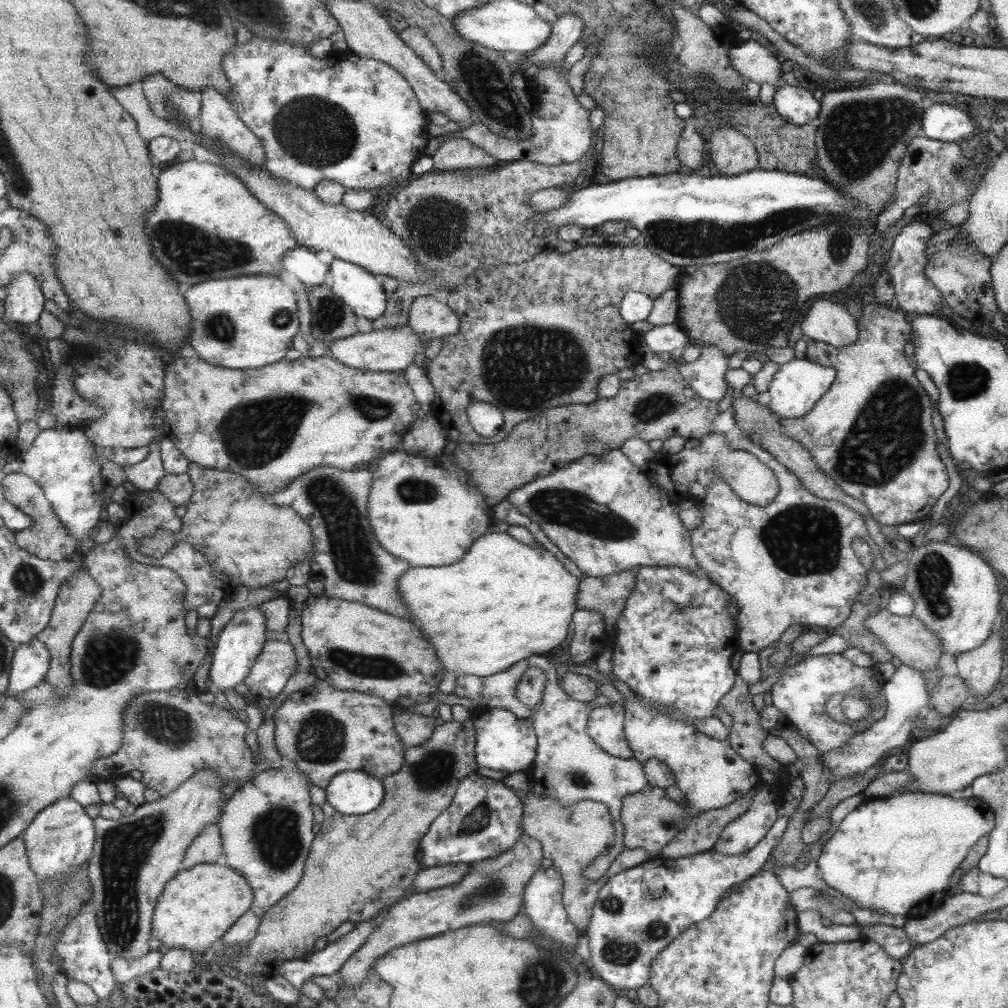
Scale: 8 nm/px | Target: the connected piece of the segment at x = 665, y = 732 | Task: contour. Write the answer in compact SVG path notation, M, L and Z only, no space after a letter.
M612 670L607 675L623 696L620 704L625 707L625 736L634 750L633 758L641 763L658 759L670 767L677 779L676 786L686 798L686 806L682 808L685 810L687 822L703 812L725 808L751 789L756 790L761 782L758 772L730 746L729 740L710 738L698 732L694 725L674 720L658 710L650 710L638 700L638 696L628 688L627 683L618 680Z

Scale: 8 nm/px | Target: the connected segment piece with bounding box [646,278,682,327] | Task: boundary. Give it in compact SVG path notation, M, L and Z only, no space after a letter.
M676 278L676 282L665 293L654 299L654 308L646 322L650 322L654 327L675 324L682 315L681 306L680 280Z

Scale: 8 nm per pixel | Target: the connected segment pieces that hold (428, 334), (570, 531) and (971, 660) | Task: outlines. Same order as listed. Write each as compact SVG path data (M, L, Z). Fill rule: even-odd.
M424 295L412 302L407 325L422 341L456 335L461 319L447 304L439 302L434 295Z
M614 449L598 456L586 455L585 457L580 457L578 461L568 465L566 468L562 468L544 478L533 480L513 490L506 499L512 506L522 512L522 514L525 514L530 520L536 522L545 532L546 536L558 546L560 552L563 552L572 562L576 563L583 576L602 578L602 576L610 576L610 574L618 574L618 572L654 565L680 567L680 569L686 569L686 571L703 572L702 568L698 566L697 558L694 558L692 534L688 529L684 528L677 508L670 504L670 500L668 499L669 494L670 490L660 484L650 470L638 467L624 451Z
M994 631L986 638L982 645L970 652L962 652L956 659L958 667L958 676L966 682L968 690L980 699L979 707L984 707L992 703L992 696L986 698L1000 678L1004 660L1002 660L1002 650L1006 650L1006 646L1002 644L1002 638L998 636L1000 632ZM988 702L988 704L984 704Z

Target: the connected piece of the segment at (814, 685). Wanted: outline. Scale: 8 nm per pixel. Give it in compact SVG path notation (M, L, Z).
M832 652L810 656L788 668L784 664L772 665L770 668L770 670L776 669L782 674L780 680L772 685L770 695L772 695L772 704L782 716L779 727L796 731L821 753L842 748L846 746L846 743L850 743L854 735L860 734L851 726L828 716L826 712L828 698L837 692L847 693L841 703L842 712L849 720L860 722L872 712L870 705L866 702L866 697L872 695L874 691L880 691L882 687L880 684L882 677L878 676L874 667L857 666L842 654L832 654Z

